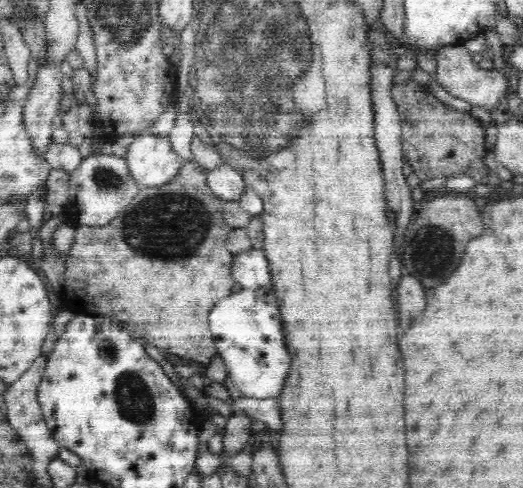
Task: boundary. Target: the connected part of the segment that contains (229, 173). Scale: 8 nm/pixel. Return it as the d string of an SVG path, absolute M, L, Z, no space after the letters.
M220 162L219 167L208 170L206 180L213 194L225 202L238 201L247 189L241 172L226 162Z

